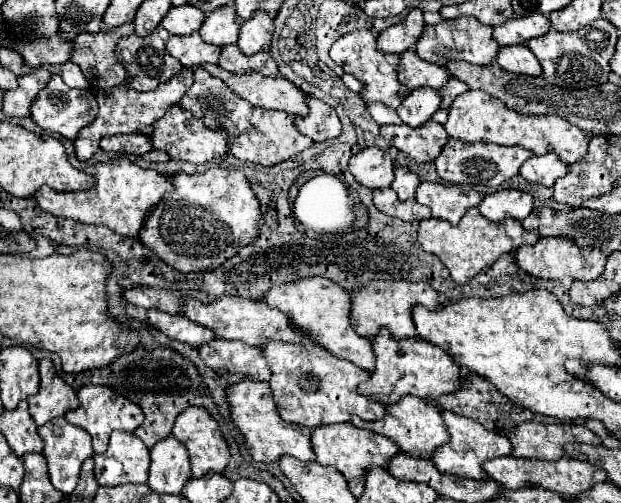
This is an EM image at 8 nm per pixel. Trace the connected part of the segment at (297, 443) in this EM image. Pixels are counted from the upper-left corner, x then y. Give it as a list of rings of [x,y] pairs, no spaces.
[[[240,381],[236,385],[228,385],[226,397],[230,403],[230,419],[234,427],[242,433],[246,451],[252,455],[254,461],[274,463],[282,455],[294,455],[300,461],[314,461],[314,451],[310,445],[310,429],[300,427],[296,423],[286,423],[276,413],[276,405],[272,401],[272,391],[268,383],[258,381]]]

